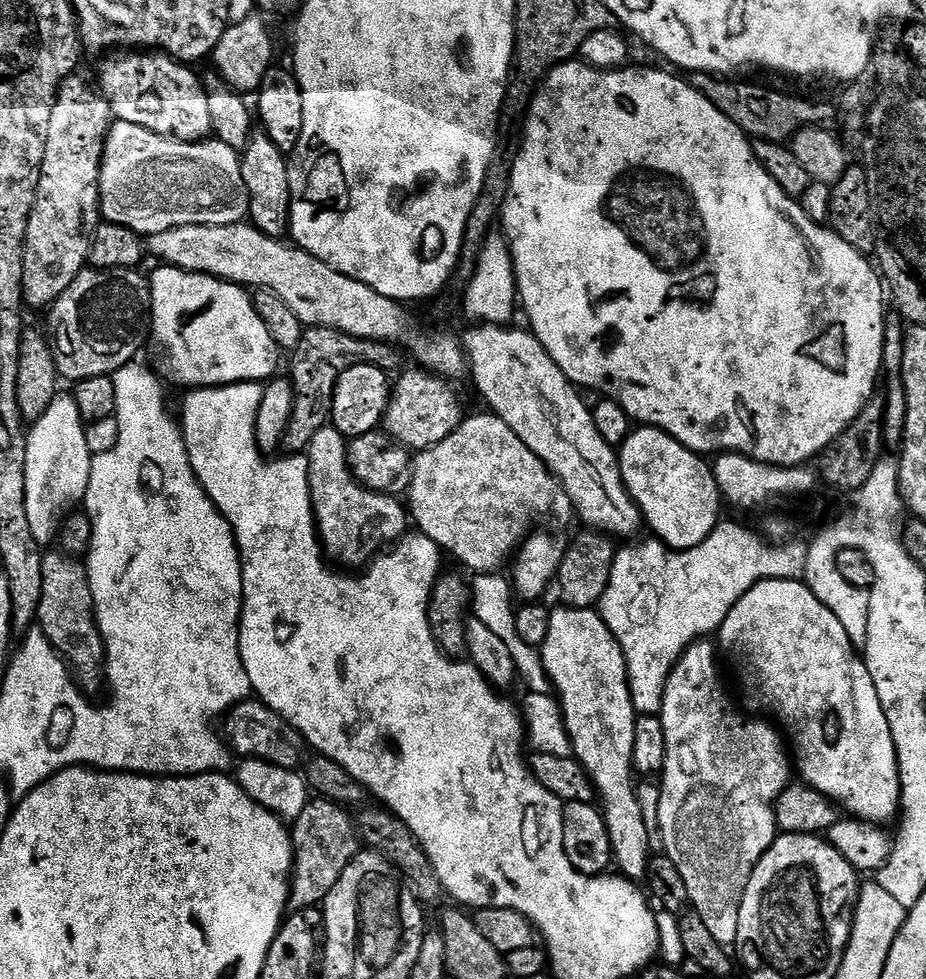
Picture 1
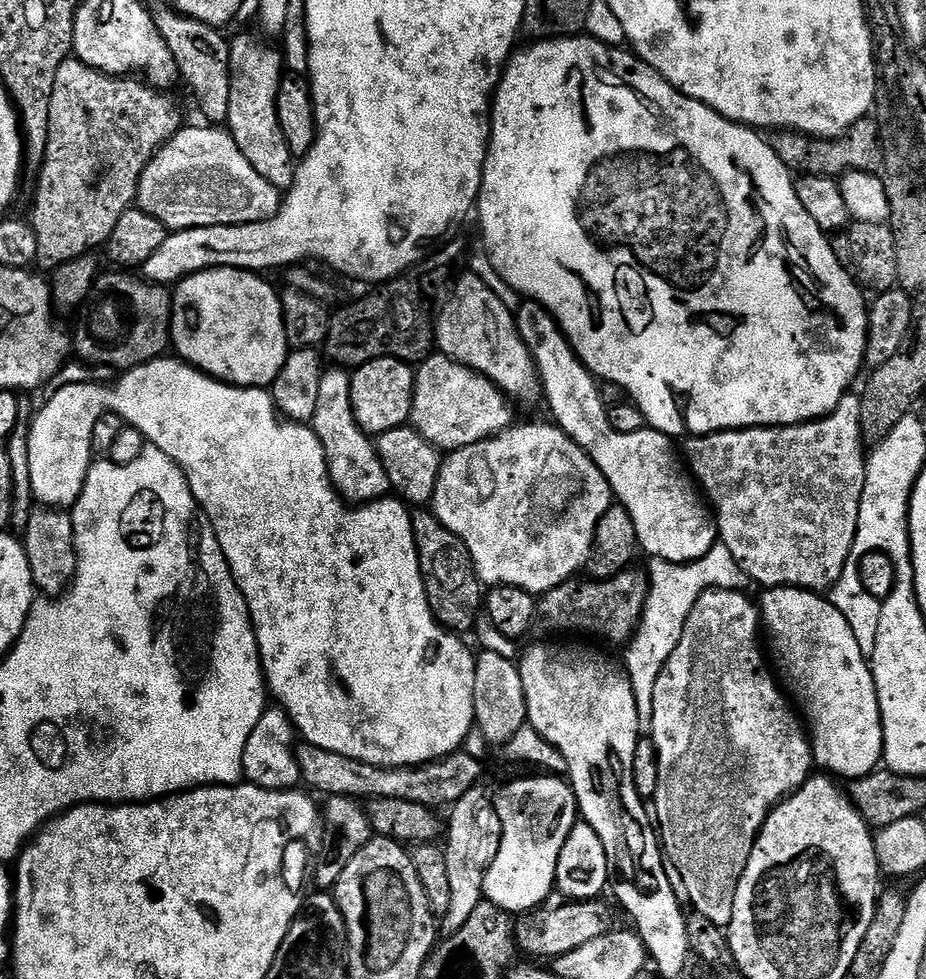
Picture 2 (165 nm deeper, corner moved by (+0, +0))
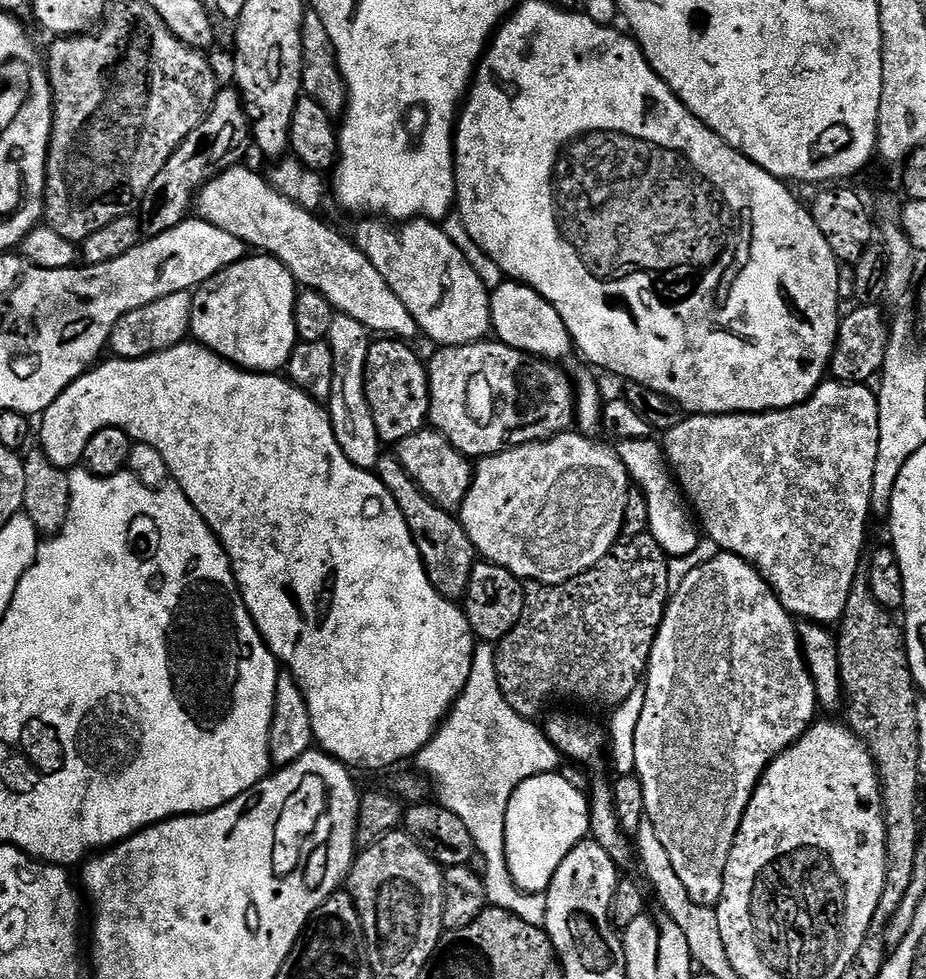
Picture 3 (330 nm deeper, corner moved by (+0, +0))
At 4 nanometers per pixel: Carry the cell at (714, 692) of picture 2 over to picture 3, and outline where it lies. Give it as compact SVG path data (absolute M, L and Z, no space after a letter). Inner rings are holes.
M720 552L710 562L690 570L690 574L686 574L686 578L682 578L680 585L671 593L660 633L656 636L648 659L648 671L642 687L642 718L638 718L638 730L634 734L634 775L642 782L642 794L646 798L644 814L646 820L653 824L658 841L662 842L663 849L669 854L671 865L678 874L679 881L686 886L690 898L702 906L715 908L722 898L726 862L730 858L734 838L742 826L746 806L762 774L789 746L796 744L798 738L802 738L802 734L808 731L817 719L816 687L812 675L808 672L808 664L804 661L804 649L800 642L797 621L792 613L782 606L782 602L776 597L776 591L766 583L753 564L746 563L741 556L735 556L733 552Z

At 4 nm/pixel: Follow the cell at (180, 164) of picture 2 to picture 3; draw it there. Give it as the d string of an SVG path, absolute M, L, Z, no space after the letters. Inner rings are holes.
M244 167L227 168L224 172L219 172L213 180L207 181L204 187L196 193L194 212L199 219L218 226L218 230L226 230L226 234L234 234L234 238L241 240L249 249L273 256L278 262L282 262L282 266L286 266L286 270L290 270L290 274L301 289L309 288L322 294L322 298L326 298L326 302L330 302L330 306L337 313L362 322L368 331L397 336L403 340L411 340L410 338L419 335L419 325L414 322L406 306L394 294L390 286L386 285L382 274L378 273L374 264L362 254L360 248L356 247L351 239L346 240L330 225L323 224L316 217L315 211L286 198L279 190L272 187L265 177L263 180L258 173L251 172L250 169Z

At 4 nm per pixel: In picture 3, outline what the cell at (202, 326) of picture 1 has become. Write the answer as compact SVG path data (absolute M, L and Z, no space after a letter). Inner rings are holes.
M252 254L214 274L192 292L191 335L217 356L249 372L276 374L287 369L290 354L296 349L294 302L298 285L295 278L273 256Z

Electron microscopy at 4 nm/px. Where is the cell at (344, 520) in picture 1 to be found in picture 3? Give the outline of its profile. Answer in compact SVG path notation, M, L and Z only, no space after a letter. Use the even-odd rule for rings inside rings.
M337 314L334 322L330 322L327 341L334 354L334 386L326 402L326 411L332 423L334 438L338 438L338 446L342 446L342 454L346 454L346 458L350 458L354 466L375 469L382 455L382 445L378 438L378 426L374 426L374 414L370 414L370 402L366 402L364 385L370 332L362 322Z

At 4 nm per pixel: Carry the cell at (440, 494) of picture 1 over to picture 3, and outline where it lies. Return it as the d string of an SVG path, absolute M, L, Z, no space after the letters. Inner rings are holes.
M569 430L562 432L558 436L552 436L549 440L539 440L533 444L524 444L521 448L508 448L504 452L499 452L493 456L485 456L477 459L474 464L472 474L472 485L462 502L458 513L461 526L466 530L470 542L476 547L477 553L487 563L497 564L506 570L513 572L524 582L535 582L538 584L561 584L575 576L594 568L596 563L612 551L621 539L622 518L626 514L626 498L630 487L630 477L626 466L622 466L619 456L610 448L603 448L600 444L595 444L595 439L589 438L579 431Z

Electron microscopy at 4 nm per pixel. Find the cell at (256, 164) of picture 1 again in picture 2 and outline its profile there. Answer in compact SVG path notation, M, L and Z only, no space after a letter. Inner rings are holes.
M259 35L240 36L230 44L230 114L226 131L234 138L238 150L270 186L277 190L291 188L296 177L297 161L282 138L282 126L278 122L278 90L286 72L284 57L276 52Z

